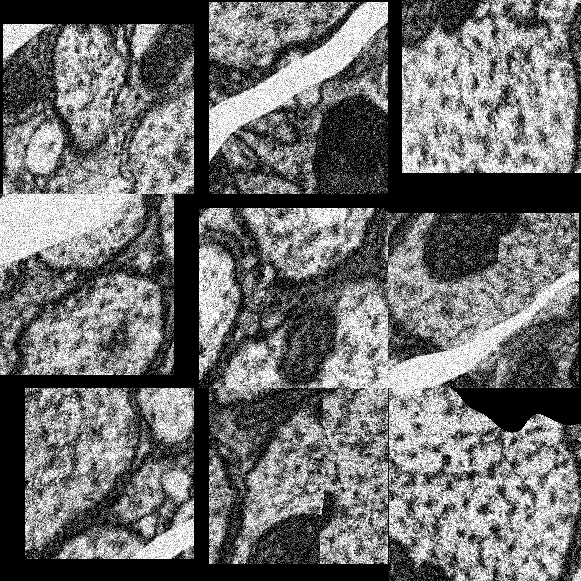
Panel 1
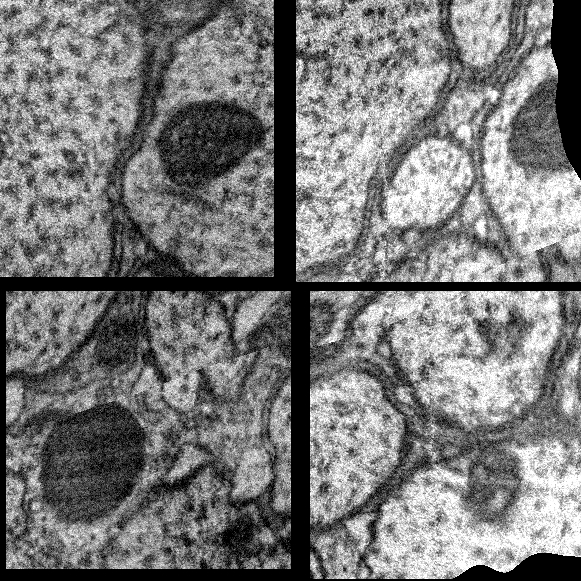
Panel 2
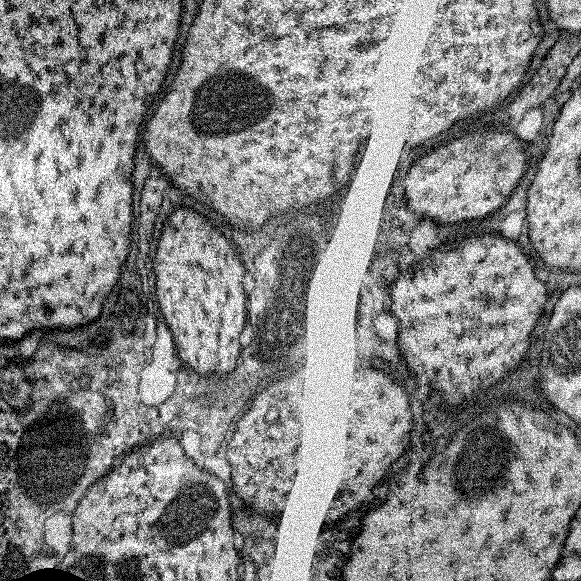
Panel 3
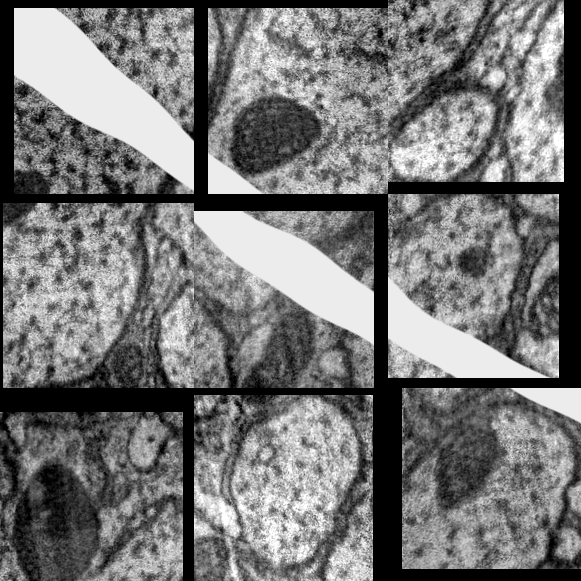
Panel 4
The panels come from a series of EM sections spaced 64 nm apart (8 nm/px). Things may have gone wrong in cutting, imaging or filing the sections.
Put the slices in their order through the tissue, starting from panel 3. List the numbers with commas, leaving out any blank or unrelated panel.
3, 4, 1, 2

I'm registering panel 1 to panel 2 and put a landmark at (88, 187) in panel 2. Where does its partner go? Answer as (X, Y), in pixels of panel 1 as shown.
(546, 44)

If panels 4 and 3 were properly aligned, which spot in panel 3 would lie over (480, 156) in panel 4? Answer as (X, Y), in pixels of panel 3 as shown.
(496, 211)

